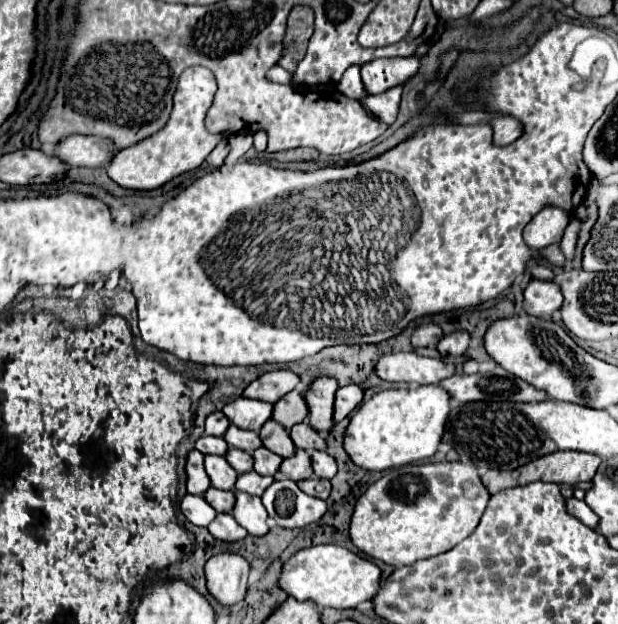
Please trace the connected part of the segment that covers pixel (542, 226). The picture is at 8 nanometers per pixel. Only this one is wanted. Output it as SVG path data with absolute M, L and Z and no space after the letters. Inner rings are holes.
M551 207L543 209L531 219L531 223L527 223L523 231L523 239L533 249L541 249L551 243L559 243L565 227L571 221L573 221L573 215L567 217L567 213L563 213L561 209L551 209Z

